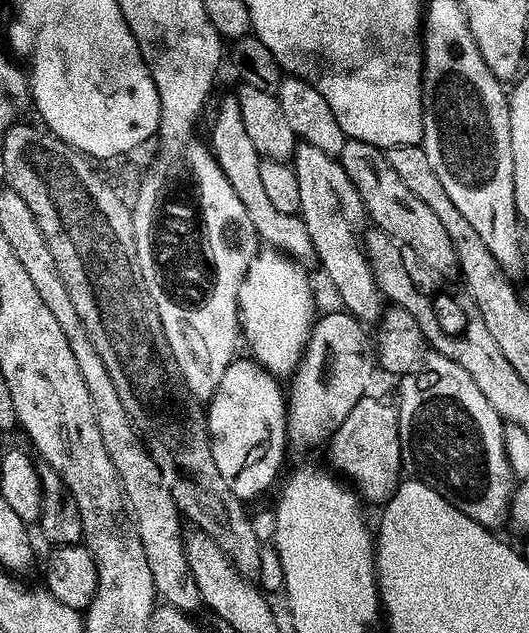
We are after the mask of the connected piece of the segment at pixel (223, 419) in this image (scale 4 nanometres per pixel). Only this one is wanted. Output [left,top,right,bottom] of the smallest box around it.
[204,357,288,501]

